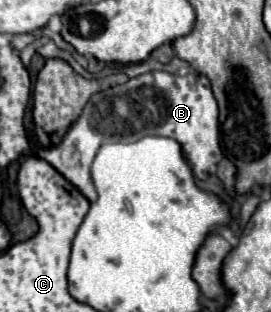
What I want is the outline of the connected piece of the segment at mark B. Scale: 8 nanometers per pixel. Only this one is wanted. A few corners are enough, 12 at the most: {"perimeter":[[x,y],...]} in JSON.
{"perimeter":[[146,72],[98,92],[38,156],[90,202],[104,142],[182,144],[194,176],[222,160],[206,76]]}

